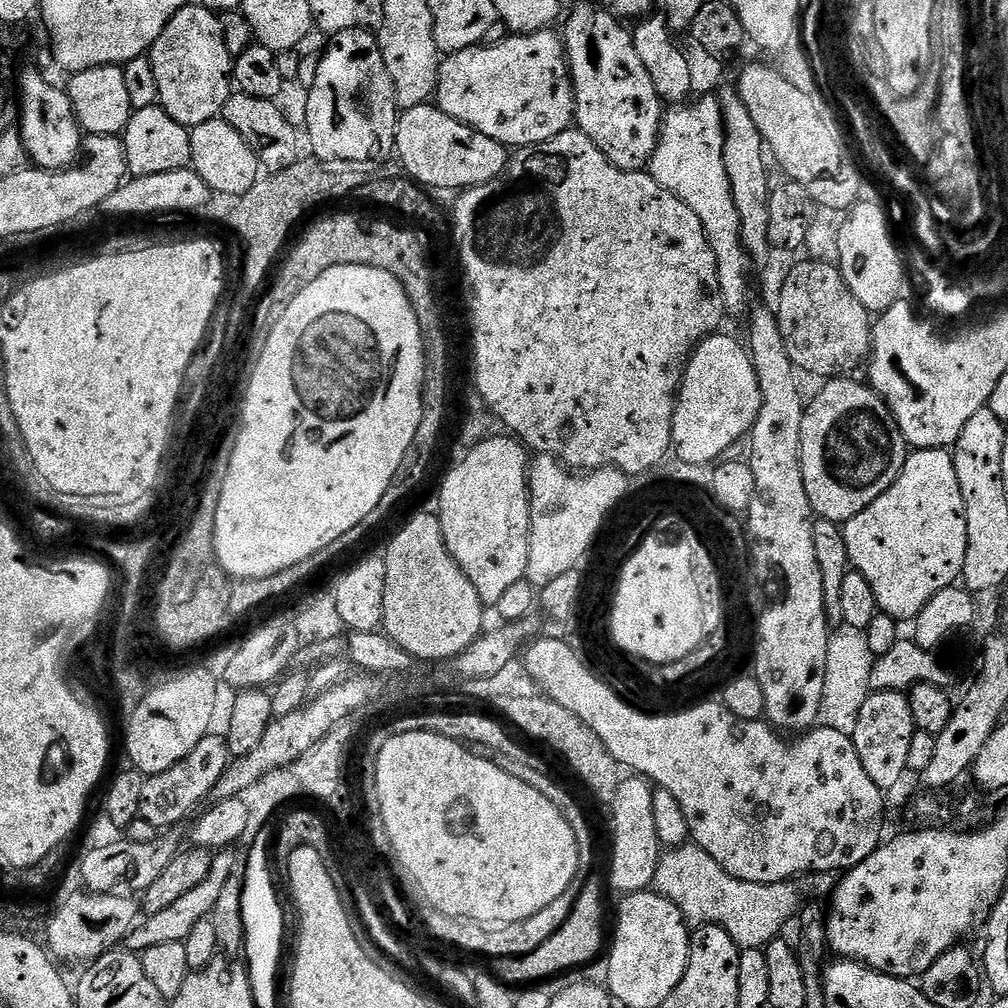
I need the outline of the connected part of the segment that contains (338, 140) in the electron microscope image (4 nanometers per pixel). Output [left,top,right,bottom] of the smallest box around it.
[306,28,398,162]

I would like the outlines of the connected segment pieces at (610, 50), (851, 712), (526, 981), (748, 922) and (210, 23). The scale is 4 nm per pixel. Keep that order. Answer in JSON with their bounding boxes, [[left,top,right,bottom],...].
[[562,2,662,172],[815,624,875,731],[491,876,606,986],[654,842,802,949],[150,2,234,130]]

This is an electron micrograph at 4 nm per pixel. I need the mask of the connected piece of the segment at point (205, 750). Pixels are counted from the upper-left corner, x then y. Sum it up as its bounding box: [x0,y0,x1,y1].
[139,735,229,830]

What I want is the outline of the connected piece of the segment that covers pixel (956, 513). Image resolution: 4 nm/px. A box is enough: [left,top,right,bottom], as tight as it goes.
[842,451,968,622]

